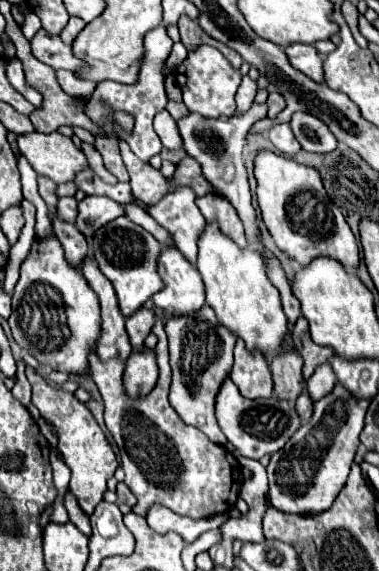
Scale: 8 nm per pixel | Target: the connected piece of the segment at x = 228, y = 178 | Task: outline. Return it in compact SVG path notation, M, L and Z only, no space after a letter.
M253 102L253 106L243 112L243 114L235 114L235 116L223 116L223 118L201 118L199 114L189 114L181 120L177 120L177 128L179 134L183 138L183 150L187 152L187 156L191 156L193 160L197 160L201 164L201 172L205 176L205 180L213 186L215 192L223 194L237 210L239 218L243 220L247 238L259 238L259 228L257 228L257 218L255 218L255 210L251 206L251 192L249 192L249 182L247 182L247 172L243 166L243 146L245 146L245 136L251 130L251 126L267 116L267 104L257 104Z

